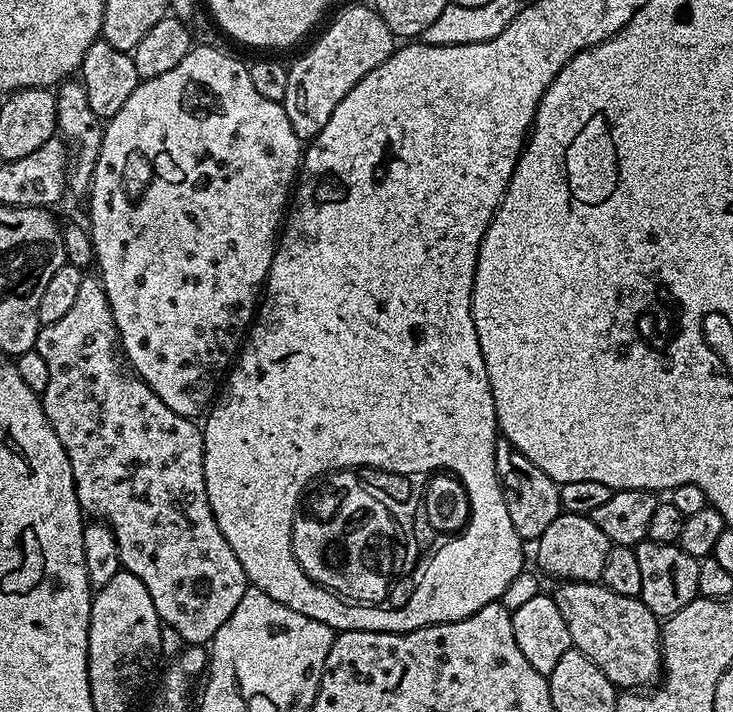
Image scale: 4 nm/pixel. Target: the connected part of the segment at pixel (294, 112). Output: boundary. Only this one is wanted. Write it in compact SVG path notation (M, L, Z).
M367 3L356 4L353 8L348 8L320 37L316 40L316 45L309 52L304 52L296 61L291 61L288 69L288 81L286 82L286 98L282 101L286 110L286 118L290 118L290 126L294 134L301 142L310 142L330 122L330 114L334 114L334 106L374 70L374 66L382 66L386 58L394 51L394 37L392 32L382 22L382 18L376 13L376 9Z

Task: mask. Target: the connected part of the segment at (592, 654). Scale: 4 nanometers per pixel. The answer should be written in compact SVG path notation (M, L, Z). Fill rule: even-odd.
M573 580L555 585L554 599L570 630L572 648L586 654L620 690L644 690L662 676L661 621L639 598L614 594L603 583Z

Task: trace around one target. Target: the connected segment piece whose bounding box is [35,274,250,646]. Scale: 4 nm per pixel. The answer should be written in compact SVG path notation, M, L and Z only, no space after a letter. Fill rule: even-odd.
M84 275L82 286L78 289L78 294L70 306L69 312L64 317L58 318L58 322L41 327L36 336L35 350L38 354L42 354L46 367L50 369L50 386L46 386L46 390L42 394L44 413L50 426L54 426L54 434L58 434L58 442L62 442L62 446L70 458L80 511L91 517L93 521L103 522L112 527L120 551L121 569L134 574L138 578L138 582L142 582L142 586L146 586L146 590L154 602L154 610L160 615L161 625L178 630L178 634L182 634L185 645L207 645L218 634L220 627L230 618L230 614L234 614L234 606L238 606L238 602L242 602L242 594L250 585L242 570L242 562L238 562L234 550L230 550L226 538L222 538L222 530L218 530L218 522L208 505L206 478L204 477L204 434L201 425L195 419L174 414L174 410L170 410L170 406L166 406L166 402L162 402L154 395L139 376L126 371L125 365L118 355L116 323L112 317L110 302L106 298L104 283L101 282L99 275Z

